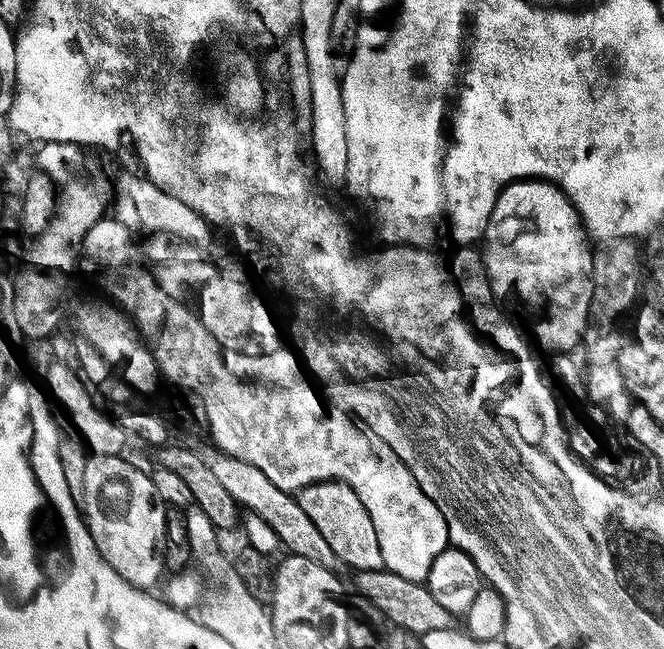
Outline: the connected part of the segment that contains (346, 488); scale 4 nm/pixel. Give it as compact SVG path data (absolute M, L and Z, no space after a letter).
M347 481L341 482L316 482L299 490L294 496L297 508L305 510L306 516L318 527L318 532L326 538L335 559L342 562L349 560L352 553L362 550L372 552L378 558L381 547L378 546L377 532L374 530L373 520L369 512L362 505L357 492Z

